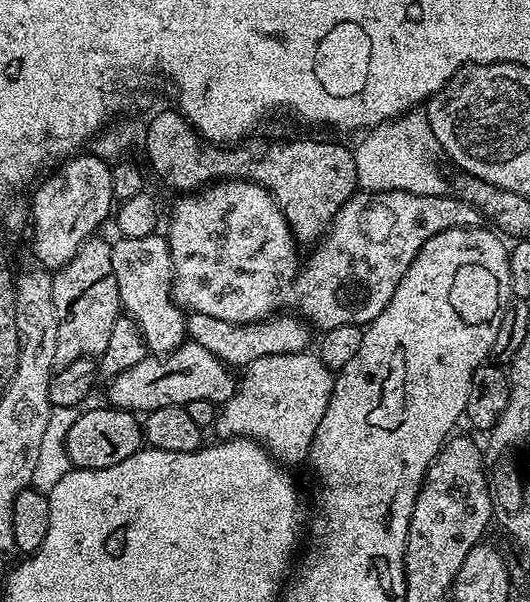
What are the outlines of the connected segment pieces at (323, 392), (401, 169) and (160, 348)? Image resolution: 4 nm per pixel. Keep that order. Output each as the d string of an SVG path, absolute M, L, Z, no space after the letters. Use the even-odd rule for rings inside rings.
M312 350L258 358L243 369L236 393L219 405L215 431L220 431L224 438L256 440L281 465L293 466L308 455L308 447L330 402L333 379L333 369L326 367Z
M425 107L411 108L403 116L390 120L386 124L378 124L365 131L364 136L352 148L354 170L357 185L366 192L409 192L423 196L443 196L449 191L450 184L440 173L436 165L436 156L440 152L440 143L430 132L428 111ZM416 120L414 137L402 129ZM414 147L414 158L410 158Z
M153 234L146 238L120 238L112 244L110 262L118 286L121 309L142 330L149 353L163 354L179 348L186 340L186 316L172 298L174 277L167 239Z

